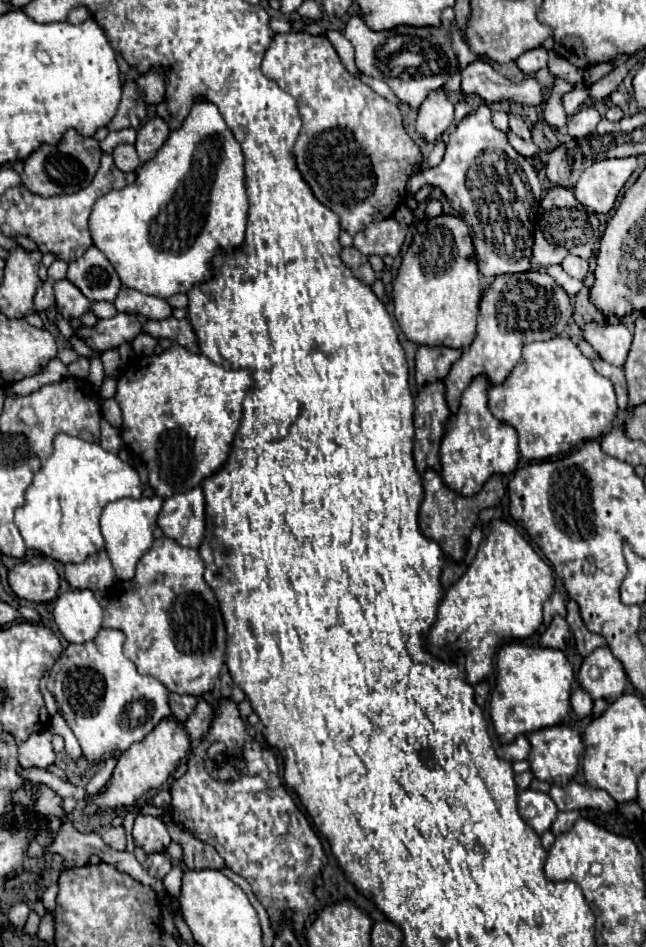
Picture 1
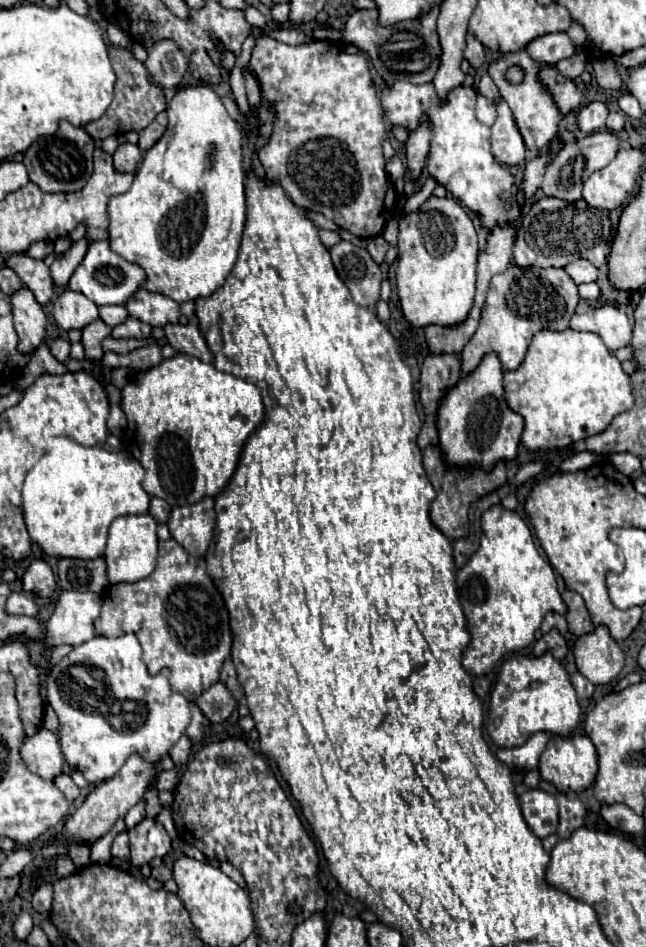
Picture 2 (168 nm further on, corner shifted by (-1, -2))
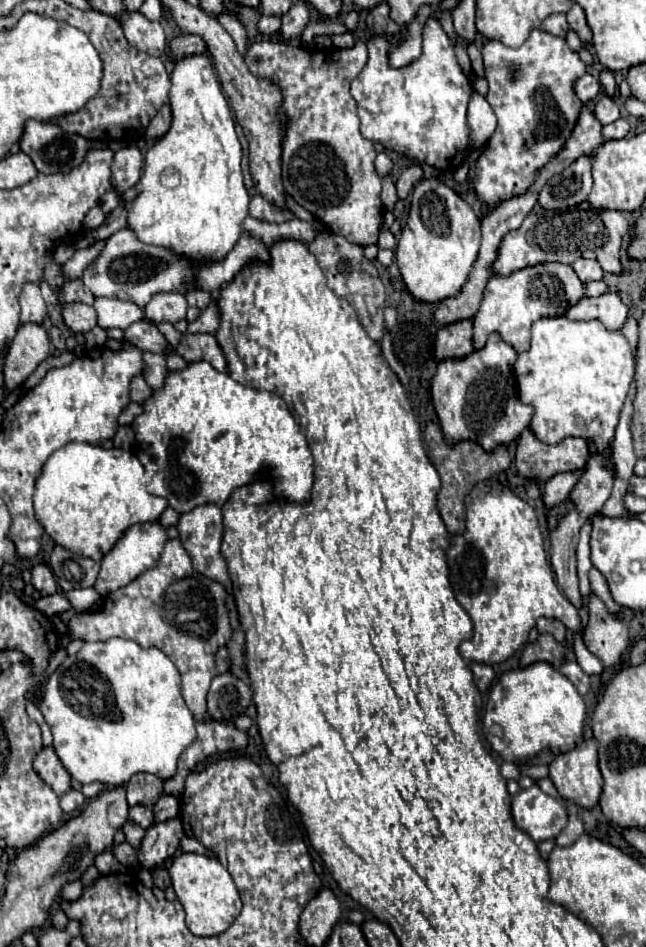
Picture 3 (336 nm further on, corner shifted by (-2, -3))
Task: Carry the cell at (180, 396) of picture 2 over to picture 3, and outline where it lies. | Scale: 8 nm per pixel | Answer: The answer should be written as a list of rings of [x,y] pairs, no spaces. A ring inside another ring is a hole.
[[[206,361],[188,363],[186,369],[168,373],[164,387],[156,389],[144,403],[144,413],[134,417],[132,429],[136,433],[136,445],[142,451],[138,457],[146,469],[144,485],[150,493],[164,497],[172,509],[186,513],[204,503],[224,505],[236,487],[250,483],[254,477],[270,469],[276,495],[284,495],[290,501],[308,501],[314,469],[312,455],[304,433],[290,415],[286,403],[270,393],[258,391],[234,381],[228,373],[216,371]]]

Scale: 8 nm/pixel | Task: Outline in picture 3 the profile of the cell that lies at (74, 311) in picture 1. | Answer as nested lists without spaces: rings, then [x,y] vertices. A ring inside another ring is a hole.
[[[78,301],[62,305],[62,319],[72,333],[86,333],[92,327],[96,327],[94,307],[86,303],[78,303]]]

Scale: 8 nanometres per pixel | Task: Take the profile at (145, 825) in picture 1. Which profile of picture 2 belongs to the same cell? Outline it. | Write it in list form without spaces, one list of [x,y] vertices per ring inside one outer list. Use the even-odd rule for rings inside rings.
[[[145,818],[139,822],[133,830],[129,830],[129,840],[131,840],[131,856],[129,862],[135,868],[141,868],[143,864],[149,864],[157,856],[157,846],[149,842],[147,834],[151,828],[155,828],[157,822],[151,818]]]

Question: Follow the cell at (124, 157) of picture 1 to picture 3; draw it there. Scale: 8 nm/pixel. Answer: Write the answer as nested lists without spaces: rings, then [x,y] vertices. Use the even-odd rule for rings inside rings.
[[[122,147],[116,151],[112,161],[112,181],[118,195],[122,195],[126,189],[138,183],[142,161],[144,157],[138,147]]]

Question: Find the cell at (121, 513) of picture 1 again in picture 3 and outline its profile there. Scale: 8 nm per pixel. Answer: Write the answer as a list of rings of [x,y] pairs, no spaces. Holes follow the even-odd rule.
[[[158,521],[138,523],[138,525],[128,527],[124,531],[124,535],[116,541],[112,551],[104,555],[102,569],[100,569],[100,575],[98,575],[94,589],[104,597],[106,593],[120,589],[122,585],[128,585],[130,581],[134,581],[134,577],[140,577],[142,573],[146,573],[146,569],[152,569],[158,563],[158,557],[164,549],[164,543],[166,543],[166,529]]]

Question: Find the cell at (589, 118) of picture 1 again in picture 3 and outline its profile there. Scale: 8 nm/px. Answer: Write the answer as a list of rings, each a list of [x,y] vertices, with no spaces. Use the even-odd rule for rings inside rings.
[[[602,97],[596,105],[594,105],[594,115],[602,125],[614,123],[620,117],[620,111],[616,107],[616,103],[610,97]]]

